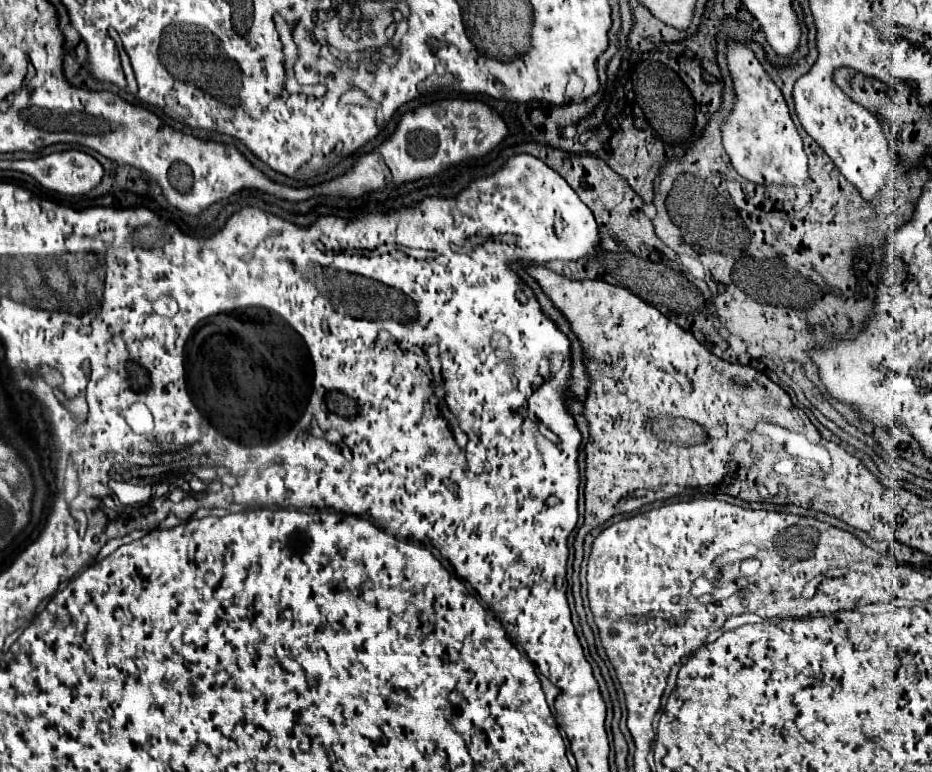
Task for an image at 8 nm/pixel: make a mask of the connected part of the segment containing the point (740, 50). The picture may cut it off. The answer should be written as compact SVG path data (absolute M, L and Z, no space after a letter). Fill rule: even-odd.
M740 43L728 45L728 67L734 77L738 97L732 117L722 127L722 141L734 169L756 185L782 183L788 187L806 187L810 179L808 157L780 89L764 73L756 55Z

